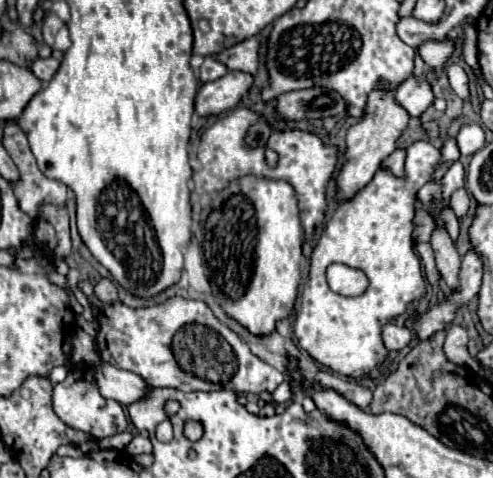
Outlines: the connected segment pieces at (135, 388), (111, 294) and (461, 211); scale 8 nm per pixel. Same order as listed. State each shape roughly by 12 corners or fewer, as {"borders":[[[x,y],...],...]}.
{"borders":[[[108,363],[96,367],[102,397],[120,405],[144,401],[140,375]],[[110,279],[94,285],[94,295],[102,303],[118,301],[116,285]],[[464,189],[454,191],[450,207],[458,219],[468,213],[470,197]]]}

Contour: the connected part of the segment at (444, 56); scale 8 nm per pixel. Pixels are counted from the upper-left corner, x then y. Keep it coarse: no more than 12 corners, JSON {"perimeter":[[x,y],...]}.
{"perimeter":[[448,39],[418,47],[424,63],[436,71],[446,65],[452,49]]}

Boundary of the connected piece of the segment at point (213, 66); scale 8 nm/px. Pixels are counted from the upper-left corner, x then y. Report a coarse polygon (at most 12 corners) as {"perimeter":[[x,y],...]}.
{"perimeter":[[214,55],[204,59],[200,81],[208,83],[228,73]]}

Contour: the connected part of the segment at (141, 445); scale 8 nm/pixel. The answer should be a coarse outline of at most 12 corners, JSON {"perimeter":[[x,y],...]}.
{"perimeter":[[140,435],[126,445],[130,455],[152,453],[150,439],[144,439]]}

